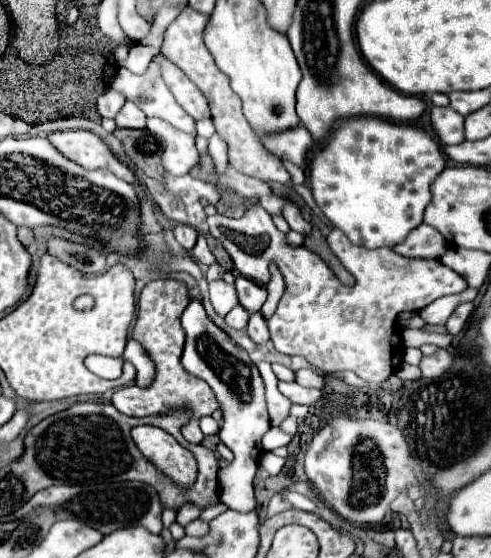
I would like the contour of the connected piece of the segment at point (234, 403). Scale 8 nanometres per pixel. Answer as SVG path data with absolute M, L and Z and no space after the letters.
M191 299L182 314L181 324L186 333L183 350L183 367L209 383L213 393L217 395L223 411L223 427L219 431L219 441L235 453L233 463L219 469L219 499L235 509L235 511L251 511L255 509L253 497L253 477L259 467L261 437L271 429L269 413L265 405L265 385L251 363L245 349L241 349L225 331L221 331L205 313L201 301Z

